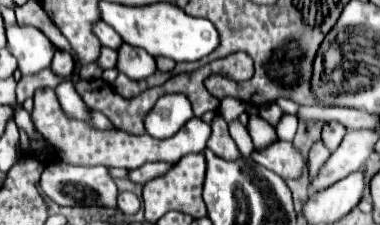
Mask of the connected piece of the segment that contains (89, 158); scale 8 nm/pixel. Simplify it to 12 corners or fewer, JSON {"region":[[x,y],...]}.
{"region":[[54,90],[34,94],[34,128],[62,162],[134,170],[202,152],[210,124],[166,140],[92,130],[66,118]]}

